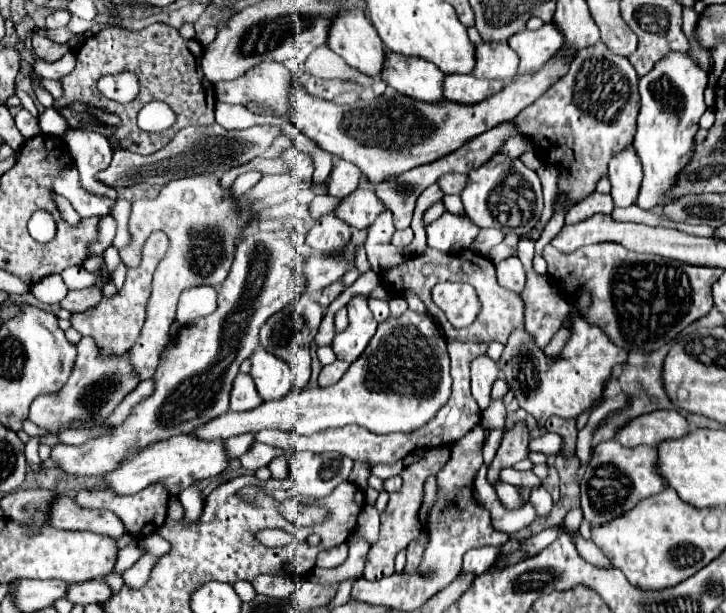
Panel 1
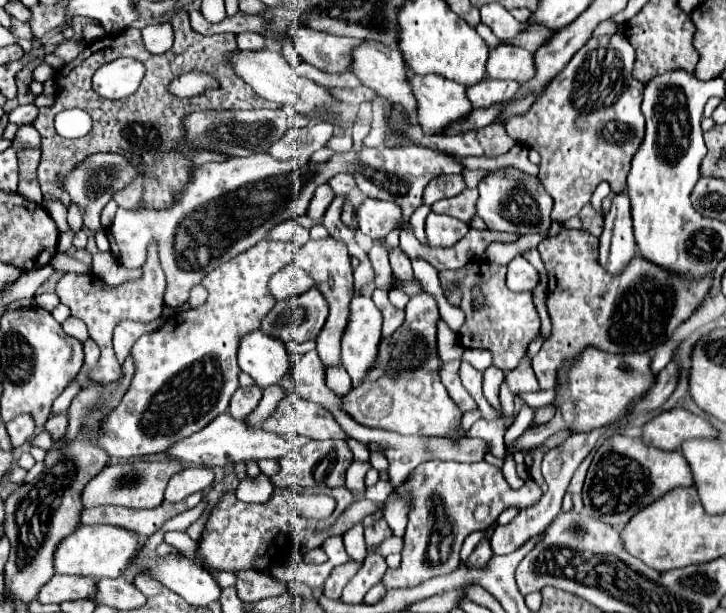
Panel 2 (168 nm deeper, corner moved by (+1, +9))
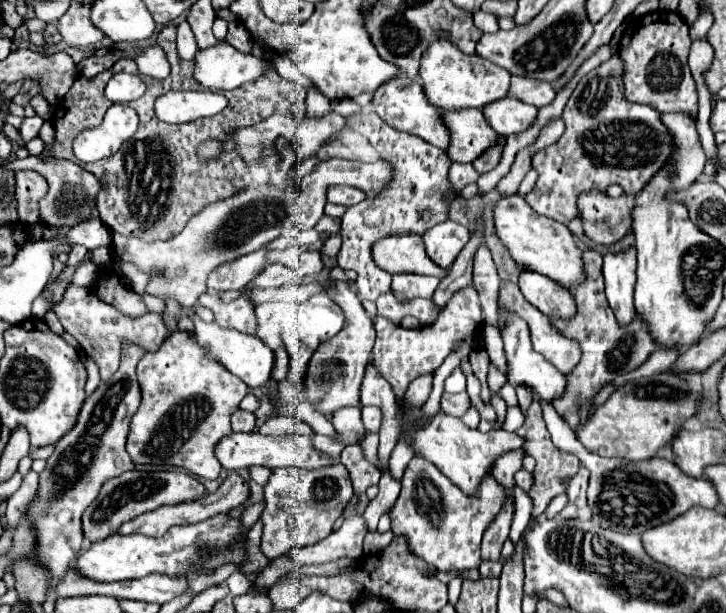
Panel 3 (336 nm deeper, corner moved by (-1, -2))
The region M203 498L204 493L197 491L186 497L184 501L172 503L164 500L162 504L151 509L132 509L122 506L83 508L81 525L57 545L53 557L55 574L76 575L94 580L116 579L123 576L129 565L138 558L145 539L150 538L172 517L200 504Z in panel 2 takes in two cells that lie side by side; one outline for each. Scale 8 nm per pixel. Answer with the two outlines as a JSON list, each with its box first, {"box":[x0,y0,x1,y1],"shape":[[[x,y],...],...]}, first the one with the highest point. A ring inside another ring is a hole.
[{"box":[81,491,204,539],"shape":[[[197,491],[184,499],[184,501],[172,503],[162,501],[162,504],[151,509],[132,509],[122,506],[101,506],[85,509],[81,513],[81,524],[114,525],[132,531],[143,539],[150,538],[159,527],[166,524],[179,513],[195,507],[203,501],[204,493]]]},{"box":[53,524,145,580],"shape":[[[107,524],[78,526],[74,533],[57,545],[53,557],[55,574],[89,577],[94,580],[123,576],[140,553],[145,539],[132,531]]]}]

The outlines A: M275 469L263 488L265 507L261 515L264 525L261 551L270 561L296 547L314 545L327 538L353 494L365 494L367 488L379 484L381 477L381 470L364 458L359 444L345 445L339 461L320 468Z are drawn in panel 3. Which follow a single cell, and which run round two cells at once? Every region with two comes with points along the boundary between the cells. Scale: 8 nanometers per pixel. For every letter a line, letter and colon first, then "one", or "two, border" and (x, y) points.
A: two, border (339, 460), (349, 474), (348, 477), (354, 493)

